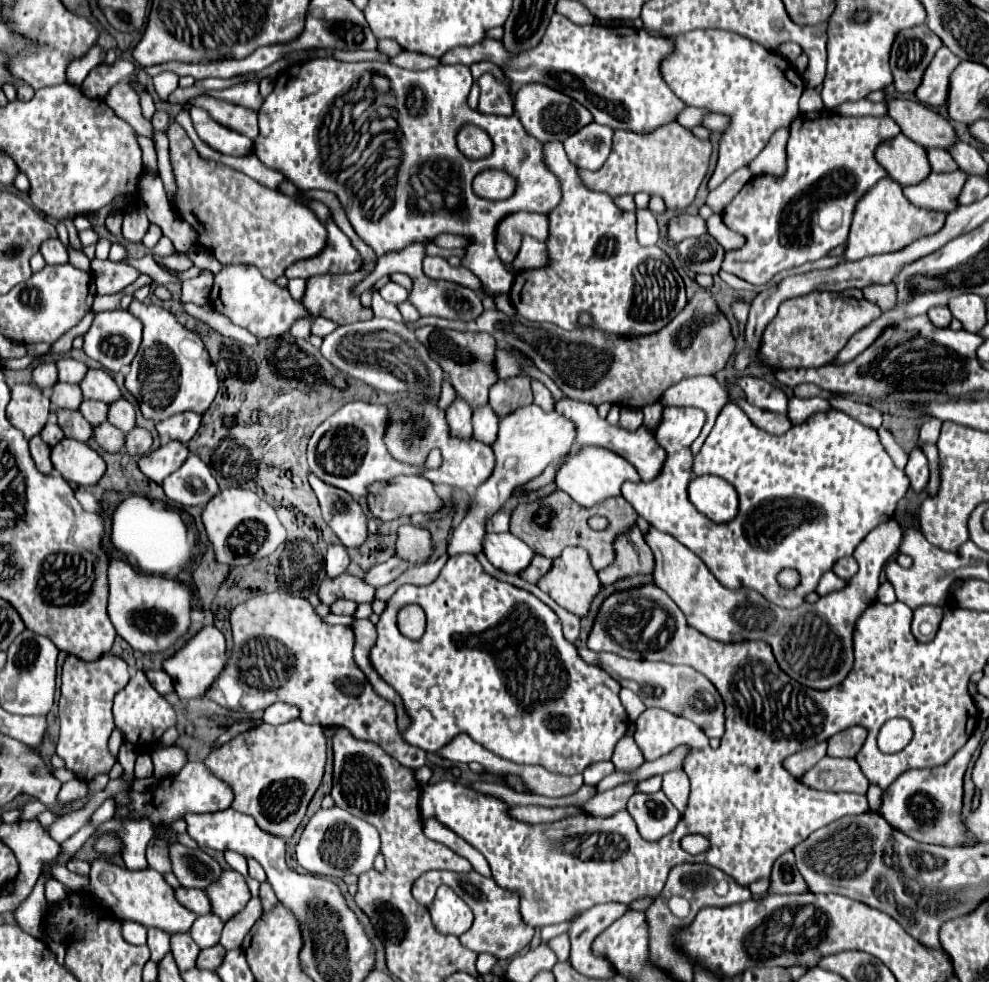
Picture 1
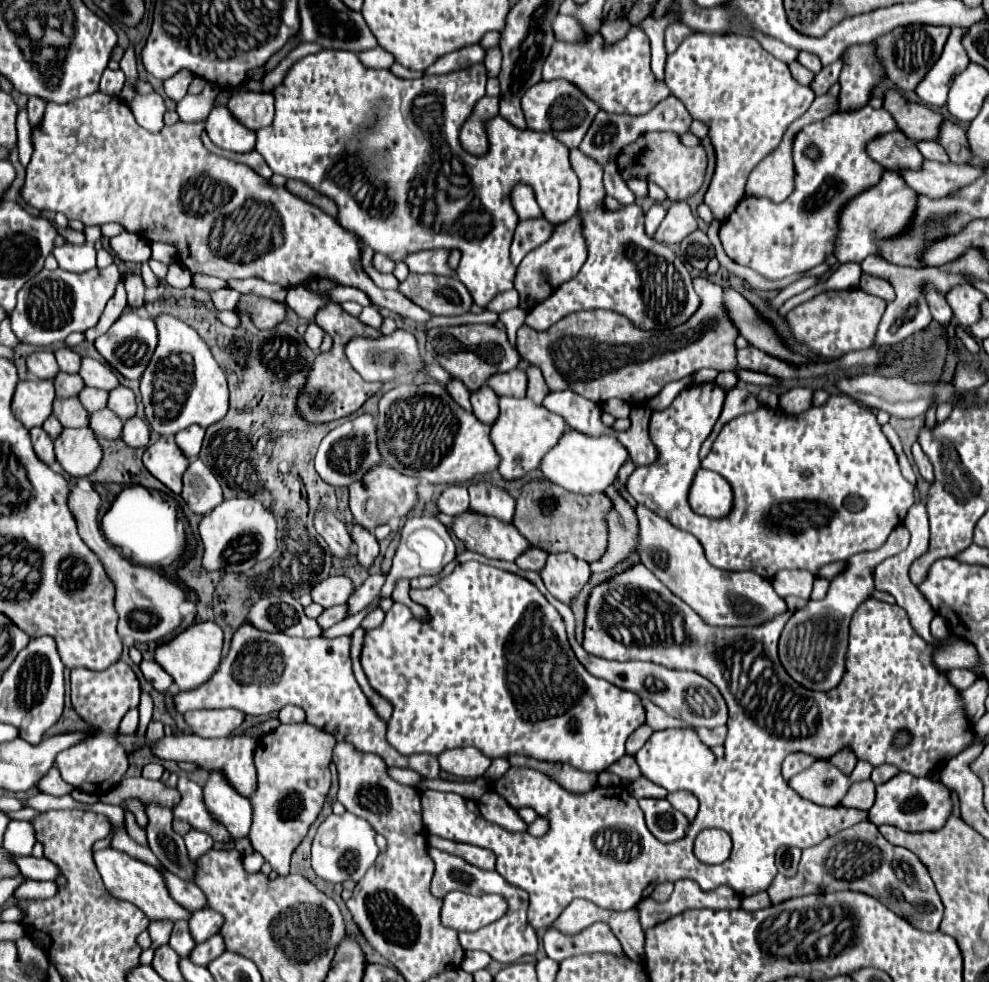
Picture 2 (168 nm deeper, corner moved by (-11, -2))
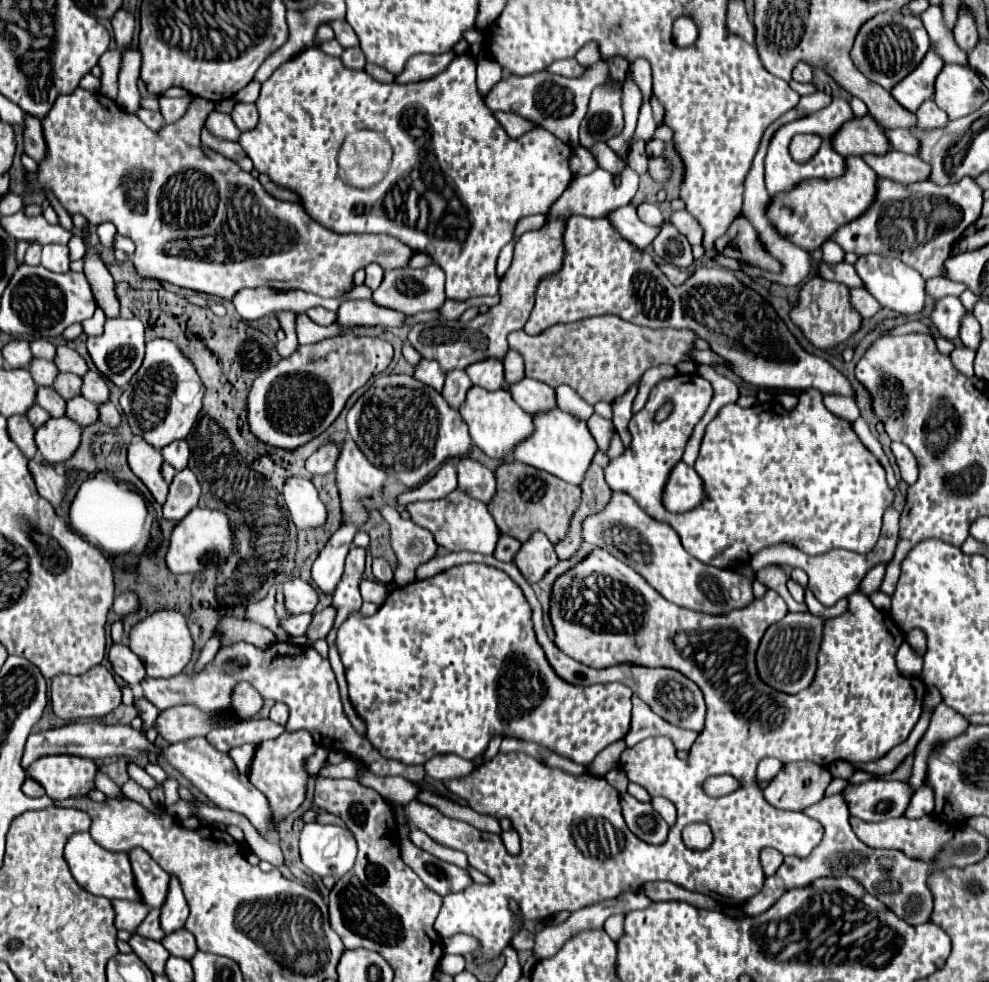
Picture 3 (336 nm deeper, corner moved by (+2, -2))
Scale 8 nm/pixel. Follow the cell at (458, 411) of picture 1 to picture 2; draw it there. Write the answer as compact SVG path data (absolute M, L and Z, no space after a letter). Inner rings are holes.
M453 379L449 385L447 385L447 391L449 391L449 395L455 399L455 403L459 405L459 407L463 407L465 411L469 411L471 413L471 401L469 401L469 389L459 381L459 379Z

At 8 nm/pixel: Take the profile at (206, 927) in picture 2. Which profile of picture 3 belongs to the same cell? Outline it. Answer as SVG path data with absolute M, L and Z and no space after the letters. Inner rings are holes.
M172 877L170 885L168 885L166 901L160 909L160 925L162 925L164 933L172 933L176 929L182 929L186 919L188 919L188 905L182 895L180 883Z

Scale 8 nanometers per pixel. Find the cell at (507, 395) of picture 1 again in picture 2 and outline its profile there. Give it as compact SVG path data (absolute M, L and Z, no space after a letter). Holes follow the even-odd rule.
M519 369L509 373L497 373L489 379L489 387L499 397L525 397L527 395L527 375Z

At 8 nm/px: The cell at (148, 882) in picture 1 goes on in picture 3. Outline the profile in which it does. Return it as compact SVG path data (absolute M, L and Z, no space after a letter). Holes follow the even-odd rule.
M74 833L66 847L64 847L64 859L70 867L72 877L78 881L78 885L92 895L100 895L106 899L128 899L128 901L140 901L140 895L134 887L134 875L130 867L130 859L126 853L110 853L94 843L90 833Z

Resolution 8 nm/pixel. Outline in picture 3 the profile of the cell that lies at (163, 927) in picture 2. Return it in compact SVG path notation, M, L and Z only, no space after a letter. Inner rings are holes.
M112 899L112 907L114 907L114 925L116 929L126 929L130 933L136 933L138 923L142 923L142 919L148 915L148 907L144 903L130 903L130 901L122 901L122 899Z

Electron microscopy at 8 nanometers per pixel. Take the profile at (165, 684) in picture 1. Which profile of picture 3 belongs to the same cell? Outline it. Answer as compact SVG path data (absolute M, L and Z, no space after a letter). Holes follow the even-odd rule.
M114 643L110 647L108 659L112 663L114 673L120 675L128 685L138 685L146 677L142 661L124 643Z

